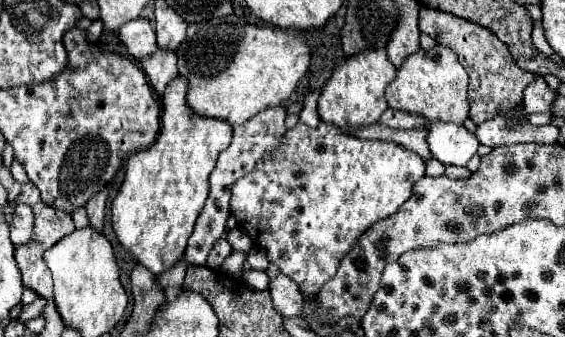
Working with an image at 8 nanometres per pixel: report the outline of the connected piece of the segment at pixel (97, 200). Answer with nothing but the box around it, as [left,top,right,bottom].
[86,189,108,231]

